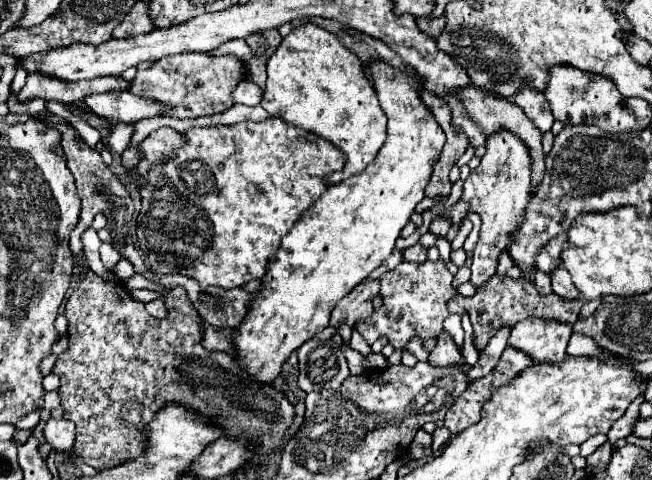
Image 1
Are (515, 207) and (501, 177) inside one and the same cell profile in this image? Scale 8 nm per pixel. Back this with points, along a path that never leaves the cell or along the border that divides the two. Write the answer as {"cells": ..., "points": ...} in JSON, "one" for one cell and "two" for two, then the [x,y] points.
{"cells":"one","points":[[518,200],[506,187]]}

